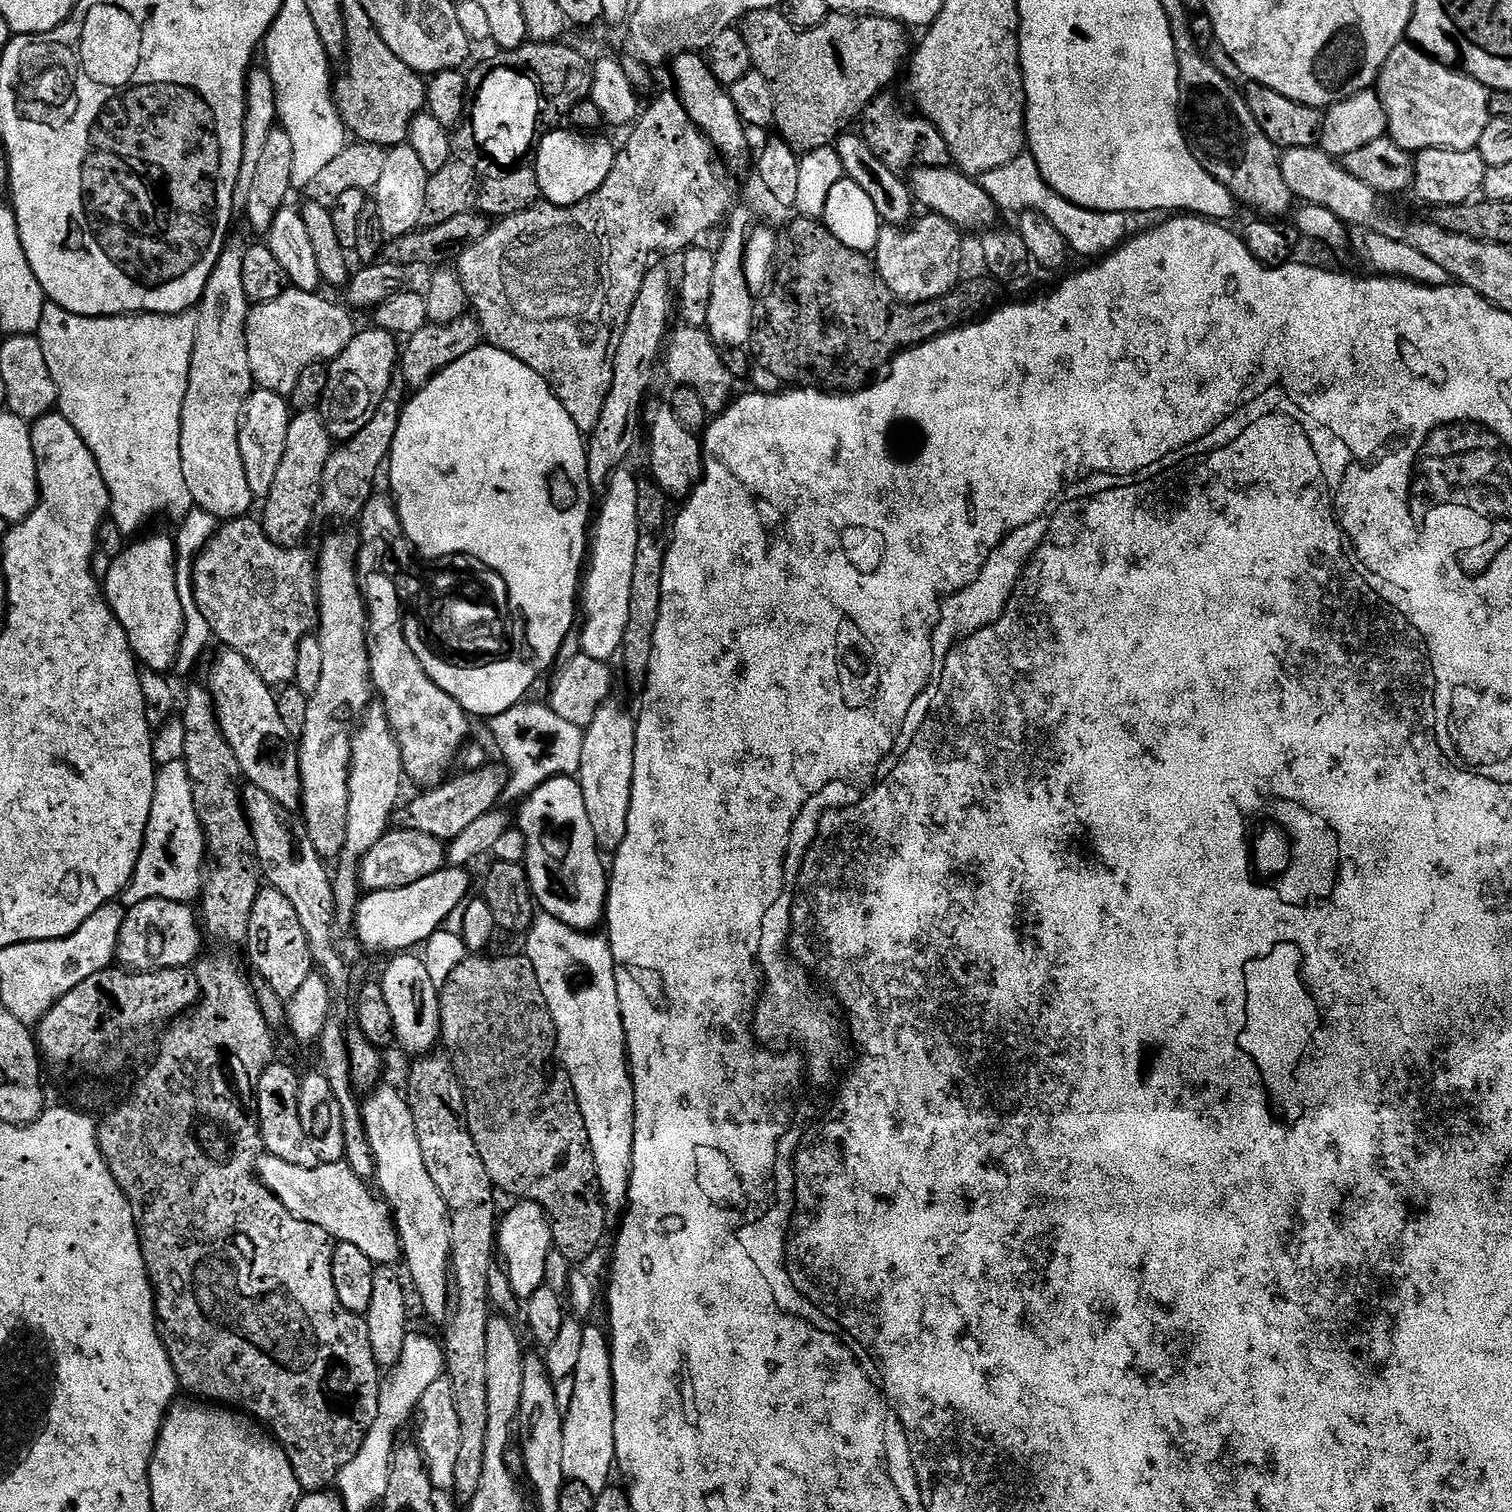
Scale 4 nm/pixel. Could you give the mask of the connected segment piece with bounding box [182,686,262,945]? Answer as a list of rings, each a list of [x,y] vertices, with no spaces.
[[[207,687],[189,690],[182,721],[186,732],[183,761],[194,786],[194,806],[198,810],[200,825],[204,827],[206,845],[206,875],[198,916],[203,931],[211,939],[213,936],[228,944],[243,945],[248,938],[254,902],[262,887],[262,873],[256,860],[248,815],[244,812],[240,767],[234,750],[230,750],[222,734]]]

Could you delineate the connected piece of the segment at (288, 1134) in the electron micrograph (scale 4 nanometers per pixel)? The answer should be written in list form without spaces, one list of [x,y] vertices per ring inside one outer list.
[[[273,1062],[265,1068],[256,1087],[260,1139],[267,1155],[282,1158],[282,1162],[290,1162],[290,1166],[317,1168],[320,1159],[314,1154],[314,1146],[310,1146],[310,1138],[306,1138],[306,1130],[302,1130],[302,1118],[298,1118],[300,1082],[301,1077],[296,1076],[295,1070],[284,1064]]]

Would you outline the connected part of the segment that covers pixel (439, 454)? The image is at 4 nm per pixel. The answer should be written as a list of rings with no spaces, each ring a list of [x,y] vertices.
[[[481,346],[474,349],[470,354],[458,358],[458,362],[443,368],[430,383],[419,389],[413,396],[416,397],[413,400],[411,397],[405,403],[404,412],[400,415],[398,434],[394,434],[392,443],[392,455],[386,461],[386,476],[388,472],[388,480],[392,483],[390,492],[395,499],[396,512],[400,515],[408,543],[413,549],[424,548],[428,556],[440,556],[440,552],[476,552],[476,556],[488,560],[492,568],[500,568],[500,572],[504,572],[504,577],[508,580],[508,588],[512,588],[512,608],[516,608],[516,629],[518,629],[522,647],[509,664],[499,664],[499,666],[484,668],[477,672],[460,672],[457,668],[447,668],[442,661],[436,660],[436,656],[428,652],[428,644],[424,644],[424,632],[420,629],[420,624],[407,619],[404,621],[406,642],[410,642],[410,650],[414,650],[418,662],[422,662],[422,670],[426,670],[430,679],[439,688],[446,690],[446,694],[450,694],[454,702],[461,704],[469,717],[491,718],[510,710],[527,697],[524,695],[535,686],[540,672],[546,671],[552,663],[557,663],[562,642],[566,642],[566,638],[573,635],[574,625],[578,620],[578,593],[582,588],[582,573],[586,568],[586,553],[590,548],[590,521],[594,516],[594,504],[592,508],[594,489],[588,477],[586,440],[578,430],[578,426],[574,426],[574,418],[566,414],[566,406],[558,402],[550,385],[538,374],[534,374],[530,366],[526,366],[518,358],[506,354],[500,348]]]

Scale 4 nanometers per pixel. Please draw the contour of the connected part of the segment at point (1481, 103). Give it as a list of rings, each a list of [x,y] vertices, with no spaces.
[[[1411,42],[1390,50],[1390,58],[1386,58],[1374,88],[1380,93],[1380,101],[1386,110],[1387,135],[1413,154],[1431,148],[1471,152],[1490,119],[1489,89],[1473,76],[1433,60]]]

